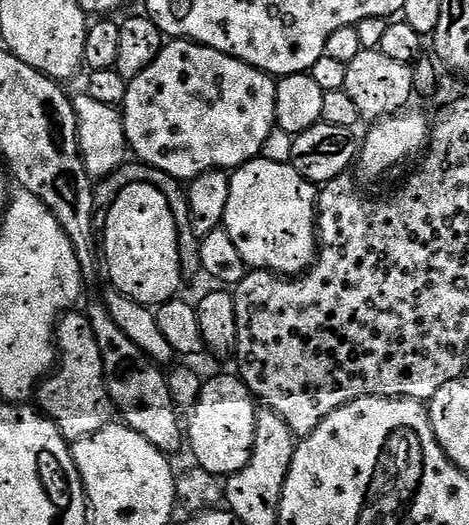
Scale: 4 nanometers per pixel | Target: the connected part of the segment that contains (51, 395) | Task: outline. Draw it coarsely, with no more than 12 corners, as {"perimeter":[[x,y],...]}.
{"perimeter":[[86,314],[57,324],[38,410],[68,441],[113,419]]}

